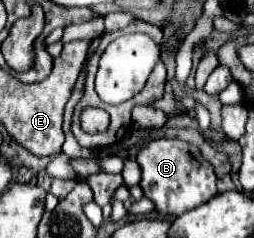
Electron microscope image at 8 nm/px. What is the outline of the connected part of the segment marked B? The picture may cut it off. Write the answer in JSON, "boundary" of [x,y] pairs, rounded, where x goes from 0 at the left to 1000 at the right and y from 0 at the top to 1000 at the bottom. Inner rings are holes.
{"boundary":[[[618,584],[575,601],[575,618],[535,651],[535,676],[559,702],[551,786],[567,819],[614,861],[614,887],[661,903],[717,903],[819,836],[835,836],[850,803],[850,735],[819,676],[803,676],[780,618],[756,618],[705,584]]]}

